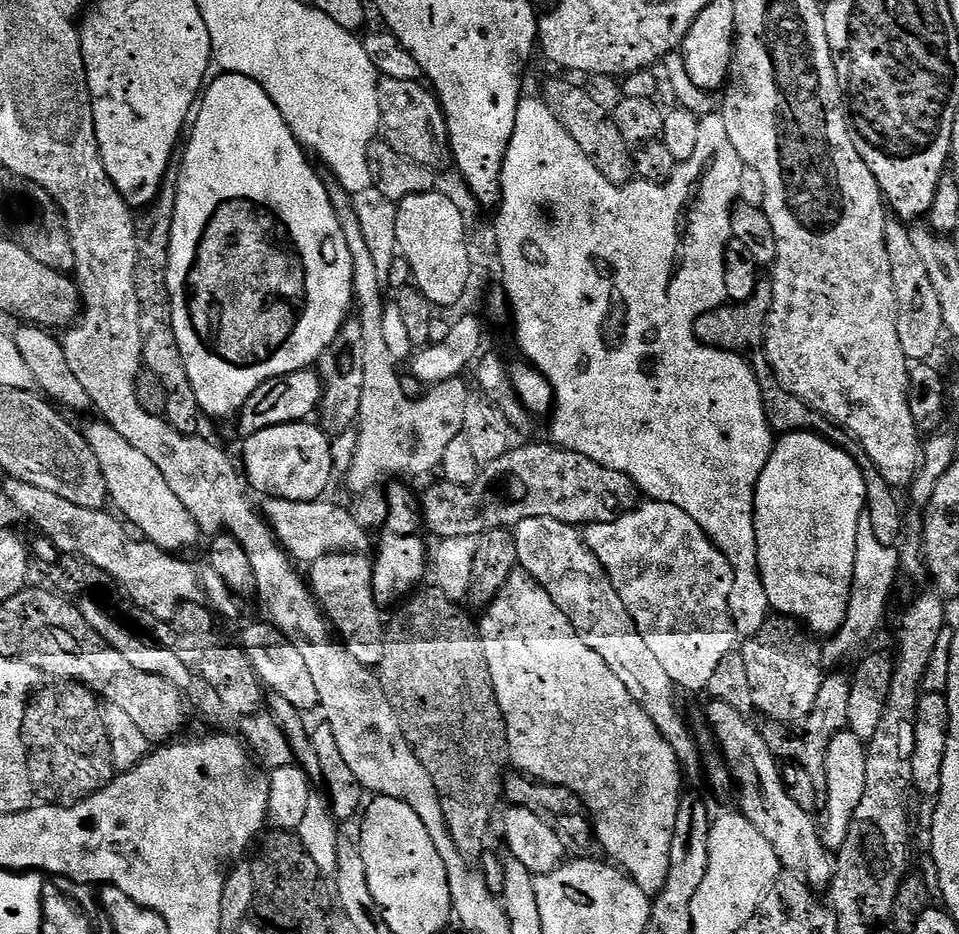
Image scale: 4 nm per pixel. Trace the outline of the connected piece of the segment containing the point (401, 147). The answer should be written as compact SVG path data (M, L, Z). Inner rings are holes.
M383 78L379 83L378 98L381 102L383 139L387 140L390 146L394 146L398 154L422 166L437 170L451 169L453 162L450 134L444 111L435 92L425 87L420 80L402 82L398 78Z

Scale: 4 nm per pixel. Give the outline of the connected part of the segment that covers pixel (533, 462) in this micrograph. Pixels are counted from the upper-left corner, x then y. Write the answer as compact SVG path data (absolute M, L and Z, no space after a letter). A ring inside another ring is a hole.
M551 442L524 444L521 448L510 447L497 461L484 466L479 478L469 488L447 482L439 483L425 490L424 500L422 496L422 516L427 531L429 528L440 540L467 536L479 538L488 531L512 530L518 522L526 522L526 518L554 518L554 522L577 526L605 524L633 512L642 500L640 488L633 477L627 476L625 472L610 470L594 462L594 458L586 458L586 454L557 448Z

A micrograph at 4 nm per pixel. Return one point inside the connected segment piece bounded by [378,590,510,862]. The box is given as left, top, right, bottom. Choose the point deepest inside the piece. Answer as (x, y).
(433, 671)

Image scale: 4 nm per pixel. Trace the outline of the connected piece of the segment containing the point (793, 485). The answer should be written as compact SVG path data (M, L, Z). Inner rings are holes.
M790 432L775 441L770 458L756 483L754 530L758 546L758 570L766 586L766 598L773 613L799 622L820 638L836 635L846 622L850 590L854 582L854 554L858 522L866 515L868 491L864 472L839 444L815 432Z

